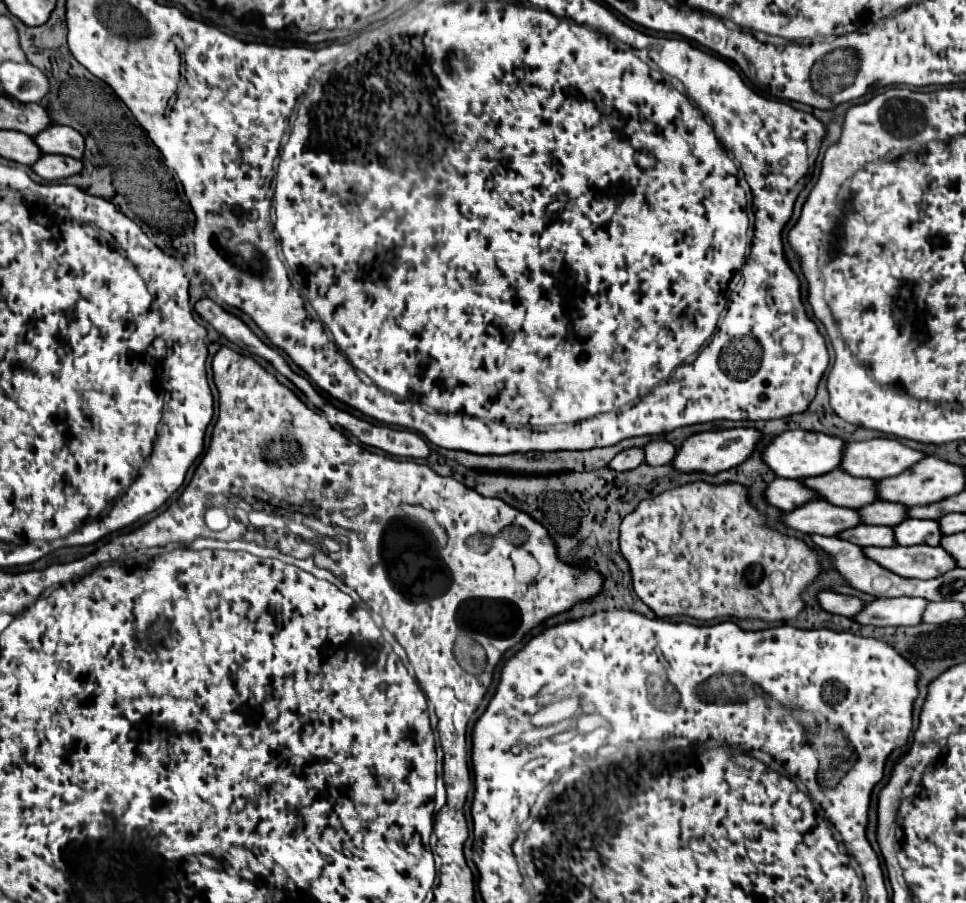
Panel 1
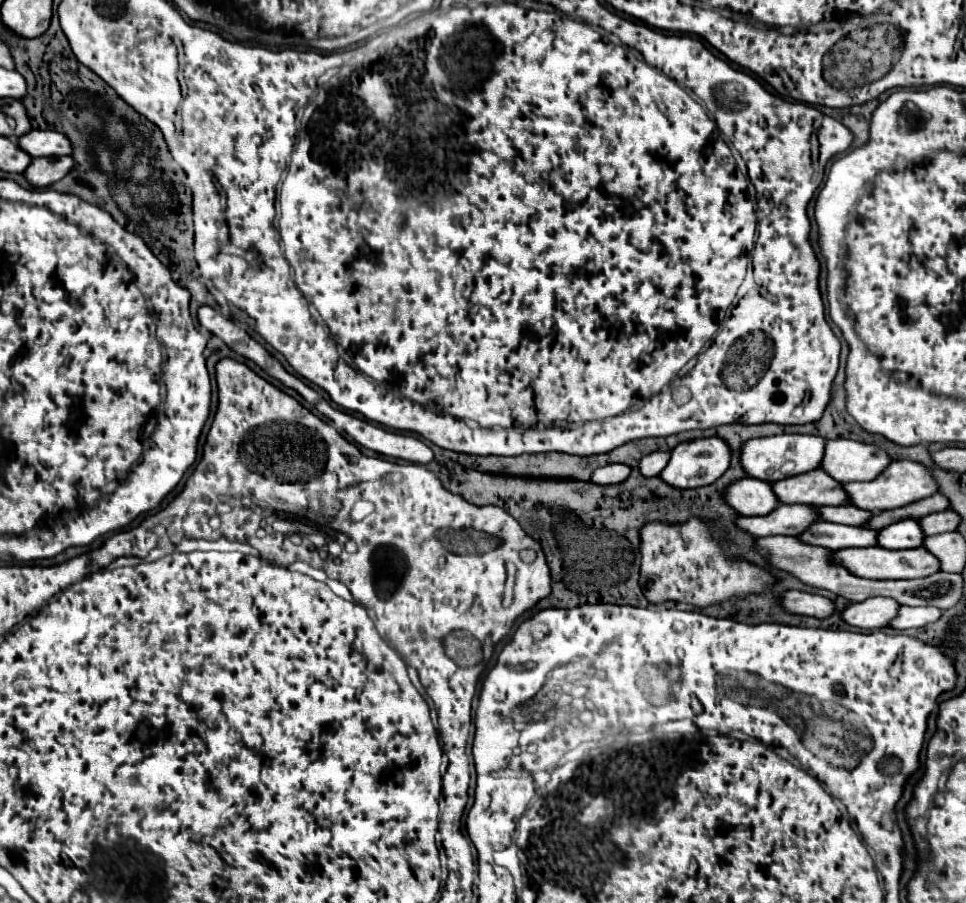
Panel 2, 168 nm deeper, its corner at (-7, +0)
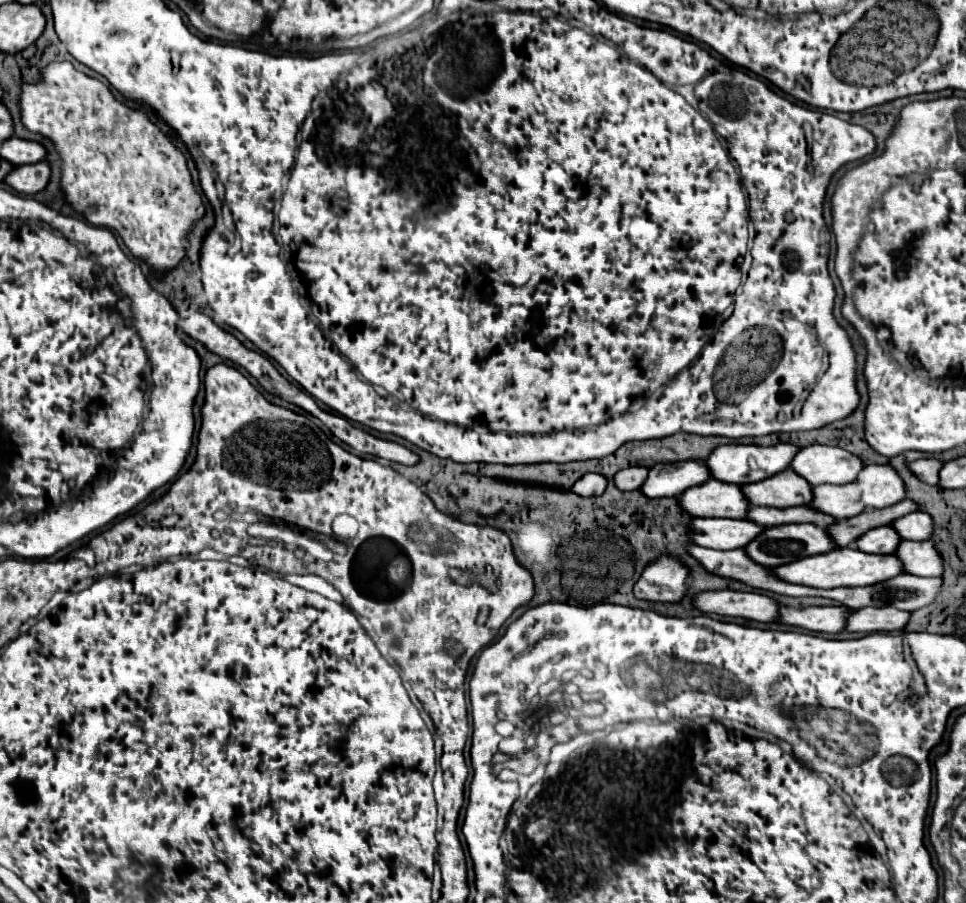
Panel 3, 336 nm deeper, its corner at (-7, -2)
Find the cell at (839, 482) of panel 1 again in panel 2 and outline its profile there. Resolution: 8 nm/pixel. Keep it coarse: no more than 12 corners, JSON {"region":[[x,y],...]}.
{"region":[[822,468],[772,482],[780,504],[842,506]]}

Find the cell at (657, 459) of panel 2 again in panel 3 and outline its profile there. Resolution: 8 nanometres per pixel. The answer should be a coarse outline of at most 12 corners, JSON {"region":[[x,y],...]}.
{"region":[[630,466],[614,476],[620,490],[642,488],[646,466]]}

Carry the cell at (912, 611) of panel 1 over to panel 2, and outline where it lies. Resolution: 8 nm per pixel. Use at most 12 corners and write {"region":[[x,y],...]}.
{"region":[[868,598],[850,604],[840,618],[862,630],[888,626],[898,602]]}

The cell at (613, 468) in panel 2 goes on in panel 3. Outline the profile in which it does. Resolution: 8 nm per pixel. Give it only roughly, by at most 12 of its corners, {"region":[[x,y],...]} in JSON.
{"region":[[588,472],[572,486],[580,496],[598,496],[606,476]]}

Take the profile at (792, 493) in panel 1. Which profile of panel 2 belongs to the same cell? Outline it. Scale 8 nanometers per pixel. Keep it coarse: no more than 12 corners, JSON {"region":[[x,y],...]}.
{"region":[[734,480],[722,498],[740,516],[764,516],[778,506],[770,484]]}

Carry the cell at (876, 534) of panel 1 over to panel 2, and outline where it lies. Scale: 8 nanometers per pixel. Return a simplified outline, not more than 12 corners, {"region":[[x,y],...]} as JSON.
{"region":[[814,522],[802,542],[828,550],[866,548],[876,532],[858,526]]}

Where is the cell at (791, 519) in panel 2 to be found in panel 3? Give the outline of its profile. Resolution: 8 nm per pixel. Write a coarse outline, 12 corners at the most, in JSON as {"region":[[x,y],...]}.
{"region":[[694,518],[694,544],[748,546],[764,526],[746,518]]}

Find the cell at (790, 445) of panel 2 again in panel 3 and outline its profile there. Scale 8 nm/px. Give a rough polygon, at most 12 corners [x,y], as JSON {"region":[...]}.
{"region":[[718,446],[706,464],[722,482],[752,484],[790,468],[798,446]]}

